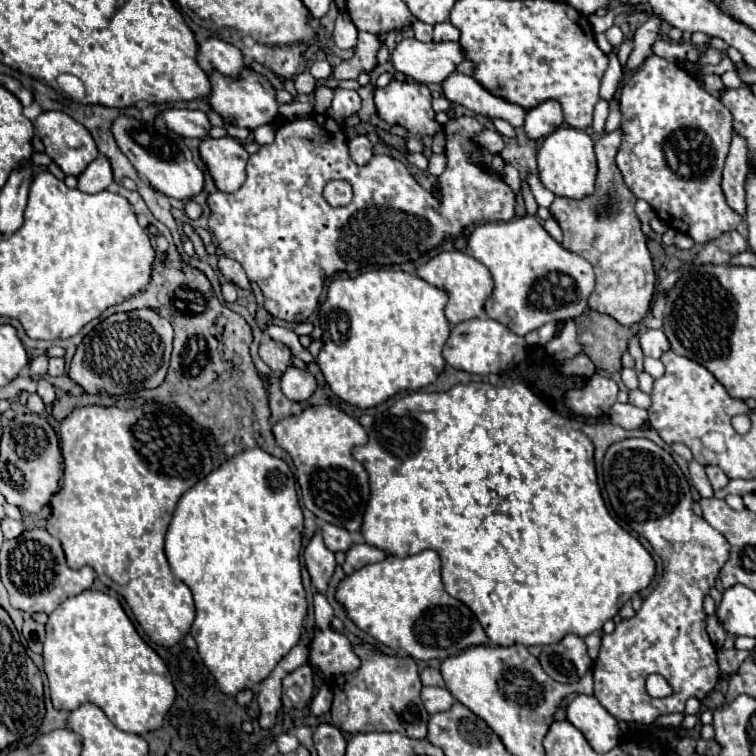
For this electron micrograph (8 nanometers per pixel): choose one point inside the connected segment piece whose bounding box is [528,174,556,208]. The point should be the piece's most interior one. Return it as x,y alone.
544,198

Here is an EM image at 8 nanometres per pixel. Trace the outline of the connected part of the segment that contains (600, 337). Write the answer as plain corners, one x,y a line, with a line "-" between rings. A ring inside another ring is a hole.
586,308
580,316
580,344
584,354
604,372
622,370
620,356
628,348
628,340
634,336
632,328
618,324
612,316

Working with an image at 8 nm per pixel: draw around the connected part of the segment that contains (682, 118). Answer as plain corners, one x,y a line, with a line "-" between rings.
654,54
644,60
640,72
632,72
626,80
622,86
620,104
624,140
616,154
616,164
630,192
636,198
646,200
656,216
662,222
668,222
668,228
692,236
696,244
706,244
724,232
736,230
742,216
726,204
726,196
720,186
724,160
732,142
732,114
728,108
724,108
718,98
708,94
680,64
668,62

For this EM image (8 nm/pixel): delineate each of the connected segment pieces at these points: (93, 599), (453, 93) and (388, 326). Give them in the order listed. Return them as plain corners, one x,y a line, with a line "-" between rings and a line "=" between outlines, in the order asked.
86,590
62,602
46,622
44,640
44,672
50,684
50,698
56,710
76,710
80,704
92,702
104,710
112,724
124,732
146,734
162,726
162,720
174,704
176,690
162,658
140,638
122,604
98,590
=
452,72
442,82
442,94
454,104
466,106
474,114
482,114
486,118
502,118
514,128
524,124
526,112
522,108
516,108
516,104
504,104
504,100
496,100
496,96
484,92
484,88
480,88
472,76
=
372,270
356,278
336,278
328,286
328,296
320,304
322,350
318,366
332,392
358,408
372,408
396,392
414,392
436,382
444,368
442,346
450,336
450,324
444,316
448,296
444,290
428,284
420,276
402,270

